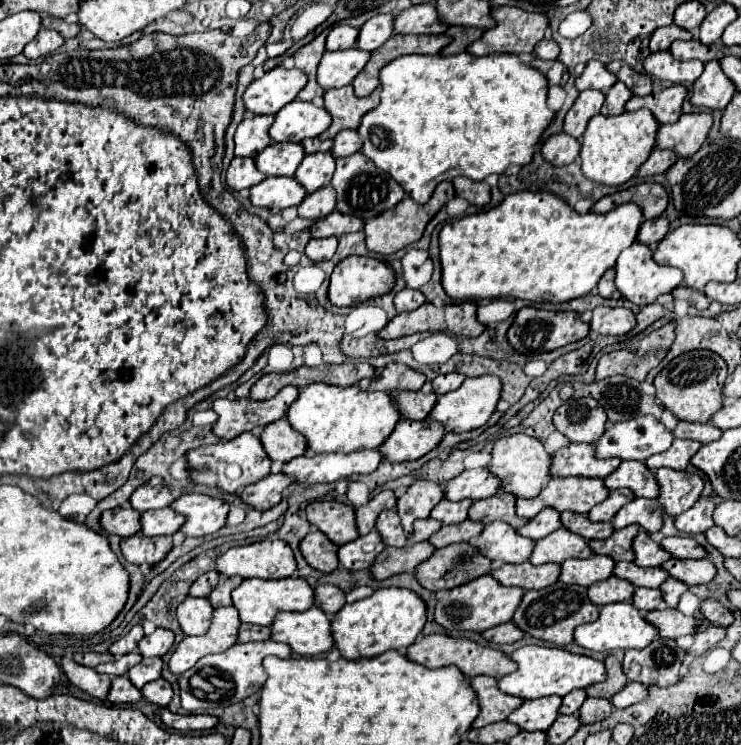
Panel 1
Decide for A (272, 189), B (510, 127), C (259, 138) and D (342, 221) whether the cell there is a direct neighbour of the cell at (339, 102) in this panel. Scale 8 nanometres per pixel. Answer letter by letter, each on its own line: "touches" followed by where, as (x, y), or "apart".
A: apart
B: touches (371, 109)
C: apart
D: apart

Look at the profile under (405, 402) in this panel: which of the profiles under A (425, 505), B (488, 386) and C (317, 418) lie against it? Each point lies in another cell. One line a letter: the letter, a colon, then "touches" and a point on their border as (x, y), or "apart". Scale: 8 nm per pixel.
A: apart
B: touches (433, 407)
C: touches (396, 404)

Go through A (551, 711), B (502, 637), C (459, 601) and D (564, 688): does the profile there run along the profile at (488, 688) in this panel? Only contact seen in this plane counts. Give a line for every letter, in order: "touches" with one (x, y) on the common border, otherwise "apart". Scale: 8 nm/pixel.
A: touches (514, 709)
B: apart
C: apart
D: touches (507, 694)

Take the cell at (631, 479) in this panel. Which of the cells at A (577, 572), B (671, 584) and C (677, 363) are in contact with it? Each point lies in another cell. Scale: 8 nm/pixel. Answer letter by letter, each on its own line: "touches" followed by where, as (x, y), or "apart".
A: apart
B: apart
C: apart

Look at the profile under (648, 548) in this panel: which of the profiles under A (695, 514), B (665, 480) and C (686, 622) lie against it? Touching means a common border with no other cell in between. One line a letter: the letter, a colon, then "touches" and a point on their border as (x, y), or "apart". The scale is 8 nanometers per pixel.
A: apart
B: apart
C: apart

